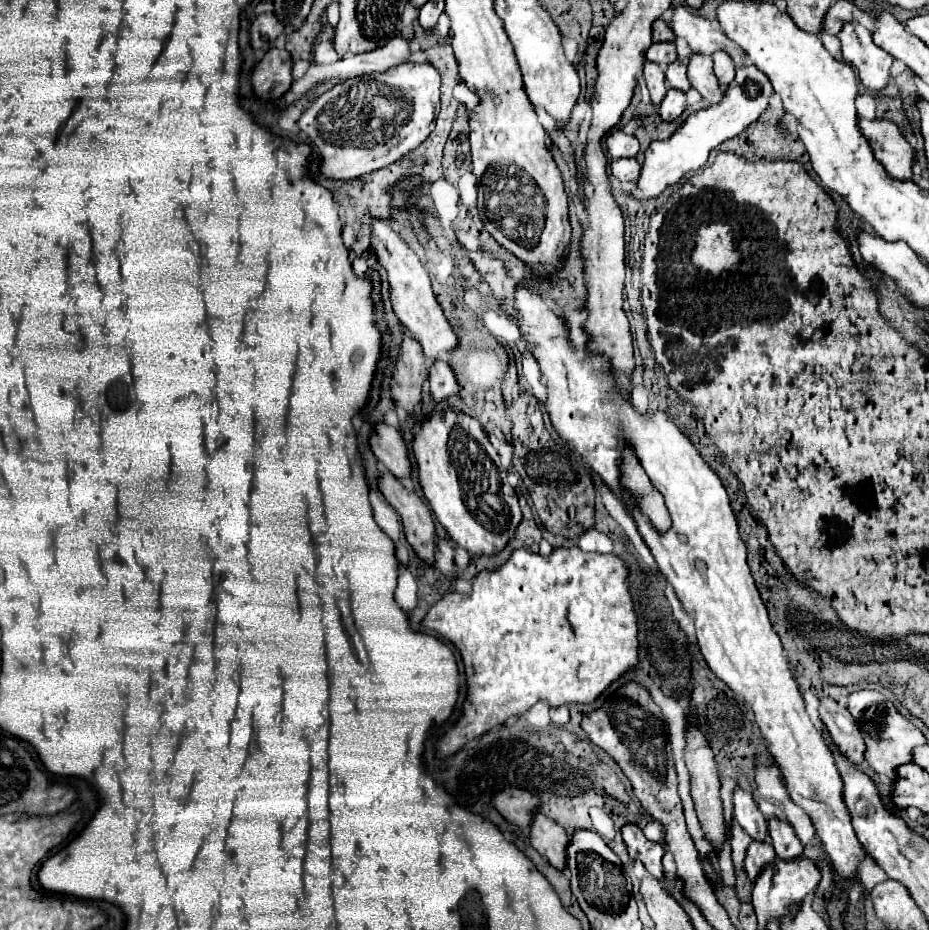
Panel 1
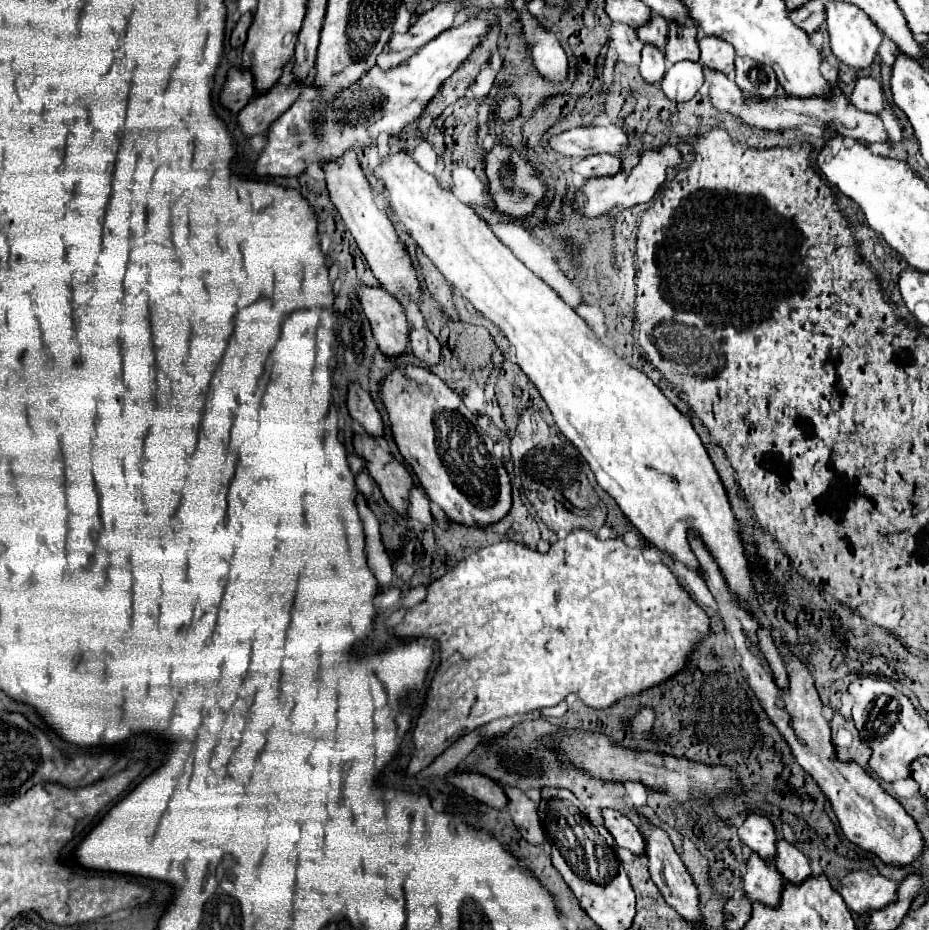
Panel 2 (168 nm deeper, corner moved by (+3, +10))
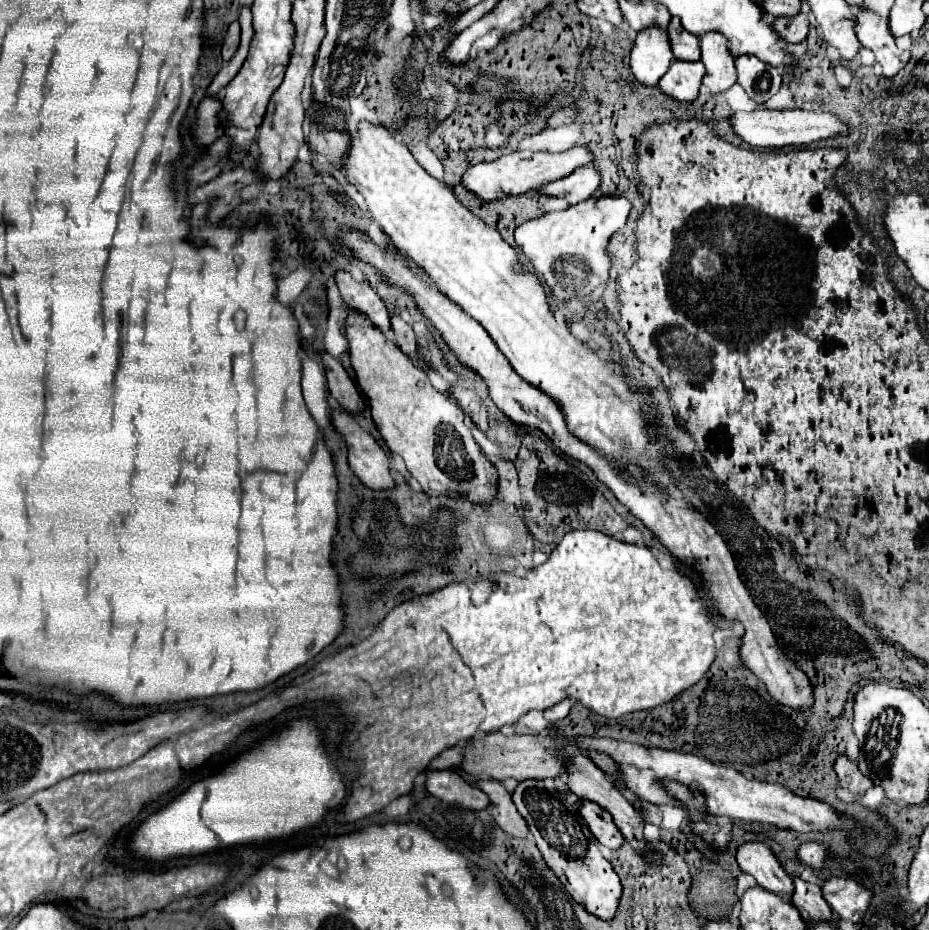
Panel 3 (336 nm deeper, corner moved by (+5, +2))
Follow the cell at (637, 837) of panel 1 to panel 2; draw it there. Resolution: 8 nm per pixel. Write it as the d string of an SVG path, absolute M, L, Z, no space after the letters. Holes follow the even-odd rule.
M604 808L602 818L604 818L604 826L608 828L614 842L620 848L626 848L626 850L630 850L632 854L638 854L638 856L644 854L646 842L642 840L642 834L638 832L638 828L632 824L632 820L628 816L624 816L616 810Z

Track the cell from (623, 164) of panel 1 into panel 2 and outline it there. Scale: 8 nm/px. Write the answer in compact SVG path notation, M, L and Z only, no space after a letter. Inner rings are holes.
M608 154L588 156L586 160L578 160L572 164L572 172L582 176L584 180L600 178L600 176L614 176L618 170L620 170L620 160Z

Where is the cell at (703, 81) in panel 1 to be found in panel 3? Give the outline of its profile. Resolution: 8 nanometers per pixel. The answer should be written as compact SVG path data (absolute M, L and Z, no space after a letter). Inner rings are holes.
M760 108L754 112L732 112L728 118L734 134L738 134L744 142L758 146L758 148L782 148L782 146L802 146L818 140L828 140L836 136L846 136L850 134L850 128L834 114L816 114L816 112L806 112L802 108L794 110L768 110Z

